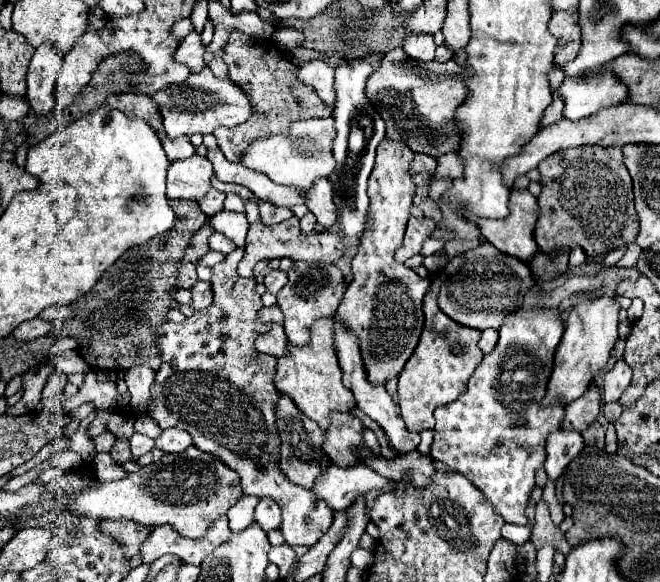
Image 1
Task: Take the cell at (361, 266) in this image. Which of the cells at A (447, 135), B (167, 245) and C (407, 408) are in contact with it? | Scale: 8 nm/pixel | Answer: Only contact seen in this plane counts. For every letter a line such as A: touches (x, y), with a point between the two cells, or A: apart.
A: touches (408, 147)
B: apart
C: touches (423, 324)

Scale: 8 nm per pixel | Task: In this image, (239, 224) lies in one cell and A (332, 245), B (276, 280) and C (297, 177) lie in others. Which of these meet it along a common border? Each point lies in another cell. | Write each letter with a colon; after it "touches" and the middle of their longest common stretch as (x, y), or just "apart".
A: touches (246, 234)
B: apart
C: apart

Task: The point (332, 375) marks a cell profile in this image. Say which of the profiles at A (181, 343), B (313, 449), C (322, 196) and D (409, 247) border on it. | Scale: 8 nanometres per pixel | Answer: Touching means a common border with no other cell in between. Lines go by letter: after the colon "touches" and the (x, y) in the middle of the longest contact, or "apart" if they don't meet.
A: touches (274, 377)
B: touches (302, 410)
C: apart
D: apart

